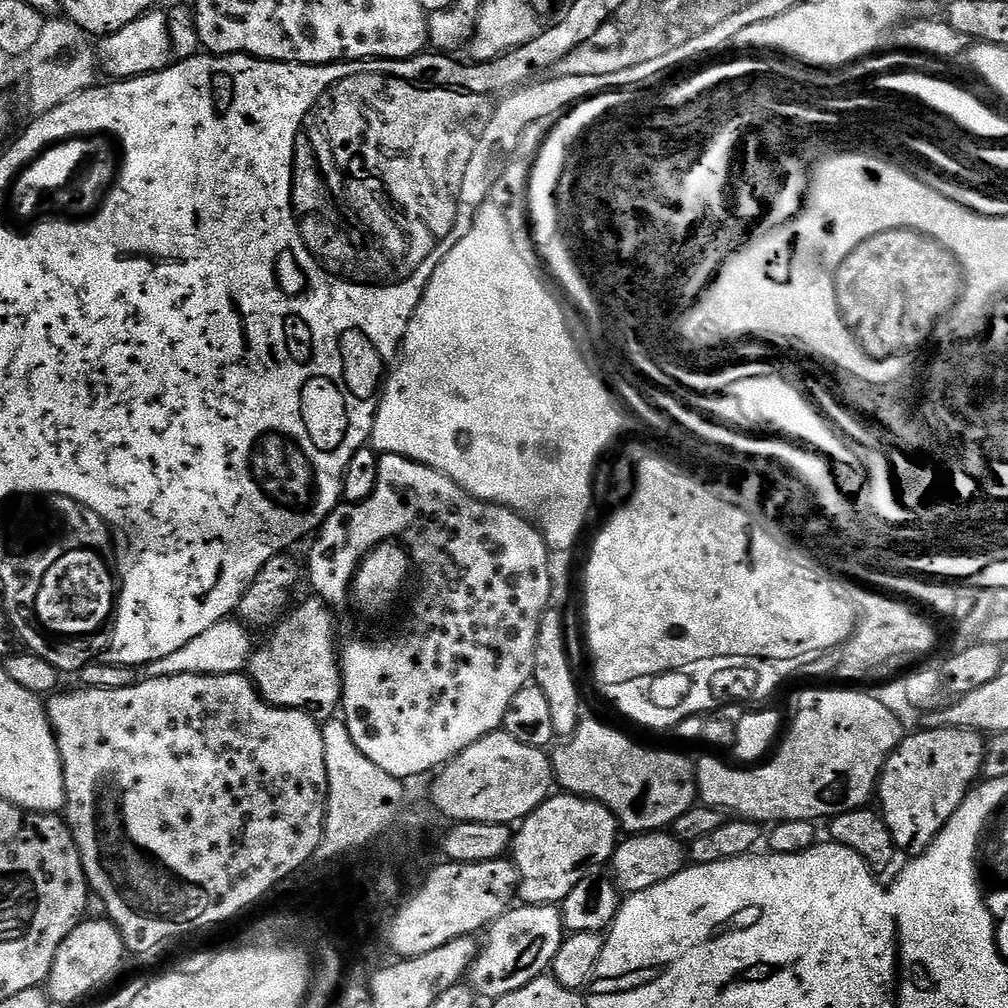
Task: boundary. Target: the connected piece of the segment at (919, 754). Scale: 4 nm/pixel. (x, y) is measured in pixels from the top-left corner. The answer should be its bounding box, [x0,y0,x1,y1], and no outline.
[878,728,986,854]

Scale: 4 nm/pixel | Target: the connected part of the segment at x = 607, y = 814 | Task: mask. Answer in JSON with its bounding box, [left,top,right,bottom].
[510,795,618,905]

